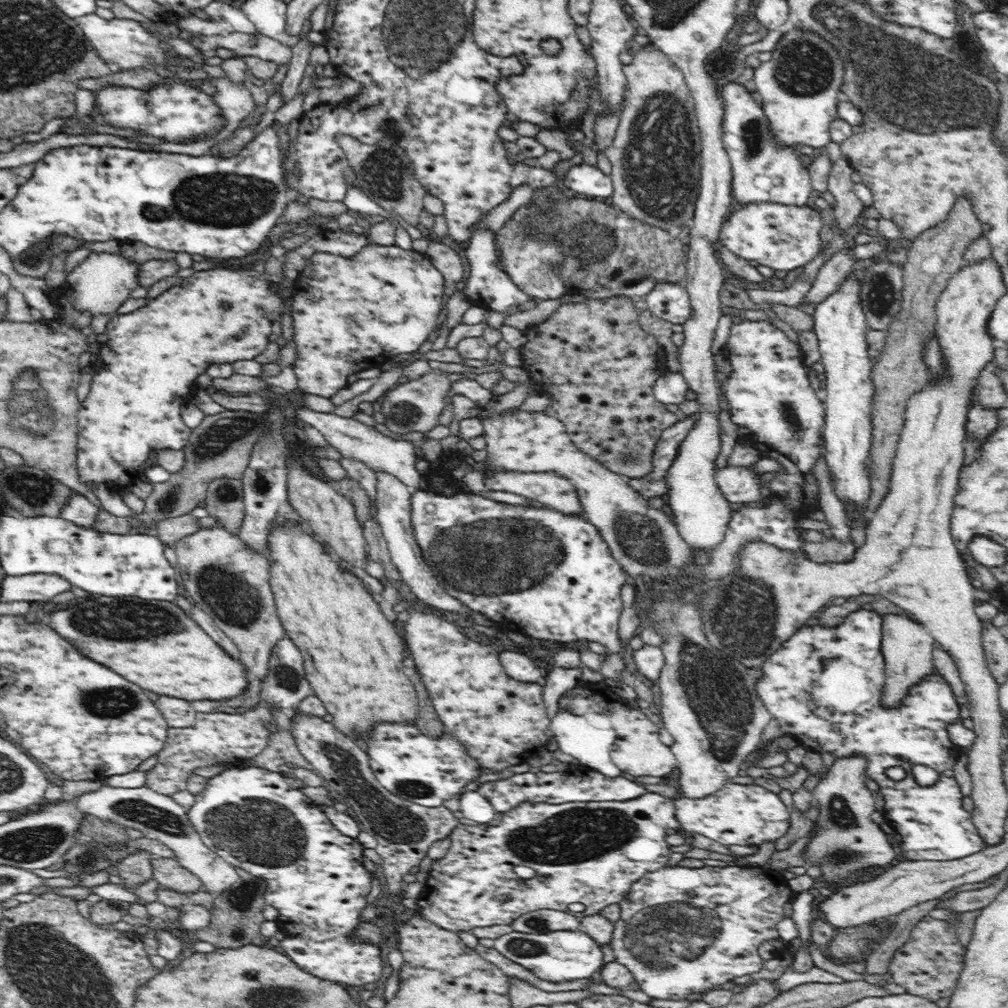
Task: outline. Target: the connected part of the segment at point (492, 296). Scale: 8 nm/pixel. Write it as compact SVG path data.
M478 229L471 233L471 237L469 238L468 247L465 251L465 255L470 264L470 276L468 276L468 282L466 282L466 286L462 290L456 290L456 292L461 291L468 300L470 300L471 305L479 306L484 308L485 310L495 310L496 312L506 312L510 306L520 306L525 302L534 301L528 293L524 293L524 291L520 290L514 282L510 280L508 274L504 271L498 269L494 262L499 260L494 253L494 248L497 246L495 232L492 232L488 229Z

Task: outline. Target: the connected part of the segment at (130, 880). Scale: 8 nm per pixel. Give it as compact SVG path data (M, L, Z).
M142 849L132 852L131 856L123 858L119 865L113 865L113 872L121 877L124 886L129 892L138 888L140 884L153 879L152 860L155 857Z

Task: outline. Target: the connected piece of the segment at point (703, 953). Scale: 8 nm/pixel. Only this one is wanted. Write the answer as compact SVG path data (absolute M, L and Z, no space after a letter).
M734 865L688 868L664 866L634 882L630 893L619 904L621 920L614 925L610 942L618 964L626 965L634 980L652 998L685 1000L688 994L714 991L720 984L736 976L752 975L762 968L759 946L778 939L777 925L784 920L784 904L796 894L787 883L788 876L772 868Z

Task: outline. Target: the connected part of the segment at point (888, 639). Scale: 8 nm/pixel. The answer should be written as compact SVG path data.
M890 613L883 616L882 622L882 656L885 664L885 684L884 696L882 696L882 706L886 708L897 707L911 686L920 684L926 676L935 673L933 656L934 637L924 628L924 625L906 614Z

